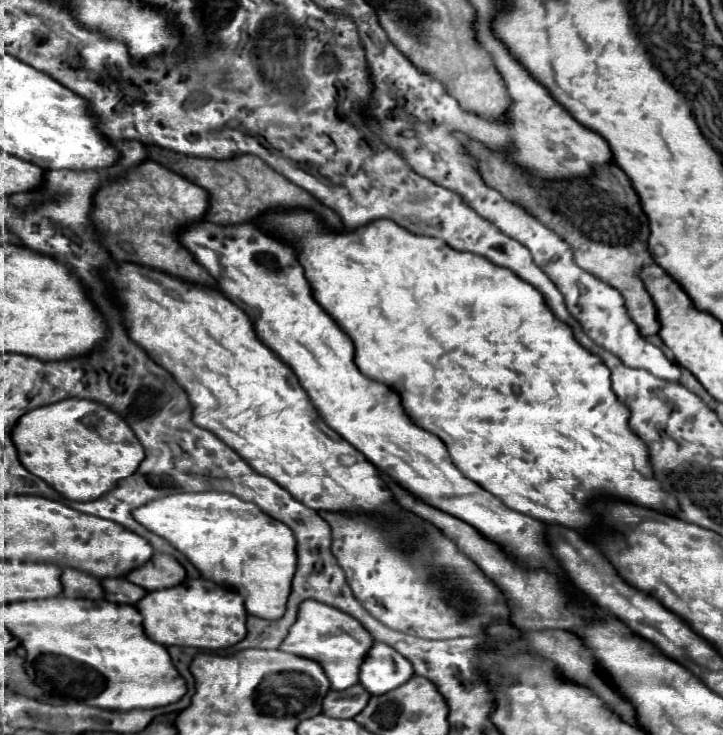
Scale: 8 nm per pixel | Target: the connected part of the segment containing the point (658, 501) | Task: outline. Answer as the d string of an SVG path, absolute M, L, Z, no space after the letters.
M274 209L274 211L268 211L266 215L260 215L258 229L262 233L268 233L268 237L274 237L280 243L290 245L296 251L298 261L304 267L304 275L312 287L316 303L352 339L354 363L360 369L360 373L374 381L386 383L396 393L400 393L402 407L410 417L410 421L420 429L440 437L456 469L468 479L476 481L486 491L490 491L492 495L496 495L506 507L544 523L560 523L564 527L574 527L580 533L594 527L594 513L588 509L586 503L596 495L612 495L612 497L640 503L642 507L652 507L664 513L672 513L678 509L676 499L672 495L666 495L660 483L654 479L648 453L646 453L648 449L644 447L644 443L640 443L640 437L634 435L628 427L630 411L624 403L616 399L610 385L610 371L604 367L604 363L600 363L600 359L596 359L596 355L592 355L590 351L584 351L584 347L580 347L580 343L572 339L572 331L568 331L568 325L560 323L560 319L556 319L552 311L548 311L544 297L540 297L540 293L530 283L524 283L512 271L504 267L496 267L494 263L490 263L480 255L456 251L436 237L408 233L404 227L400 227L390 219L376 219L358 229L332 231L326 223L320 221L320 215L316 215L314 211Z

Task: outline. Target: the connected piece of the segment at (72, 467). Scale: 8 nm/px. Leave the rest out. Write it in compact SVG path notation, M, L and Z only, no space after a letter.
M64 399L48 407L40 407L22 415L12 431L20 463L36 477L72 501L94 501L112 491L118 481L130 477L144 459L144 447L128 427L128 423L108 407L86 399Z

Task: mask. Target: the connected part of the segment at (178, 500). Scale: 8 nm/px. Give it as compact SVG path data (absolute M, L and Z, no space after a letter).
M216 491L174 493L168 497L156 499L152 503L146 503L144 507L138 507L134 515L140 525L164 537L172 547L184 553L190 559L190 563L204 575L204 579L212 579L214 583L220 583L244 595L244 603L250 615L256 615L262 619L278 619L286 613L286 601L288 601L292 577L296 571L296 539L288 525L272 519L270 515L260 511L258 505L242 501L232 493L216 493Z

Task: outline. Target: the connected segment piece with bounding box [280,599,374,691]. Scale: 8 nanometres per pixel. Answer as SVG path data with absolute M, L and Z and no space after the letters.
M308 599L300 605L298 619L290 627L288 637L284 639L280 649L286 653L294 653L294 655L318 661L322 665L324 673L328 675L332 689L344 691L358 683L360 665L372 645L374 645L372 635L352 615L348 615L332 605L320 603L316 599Z

